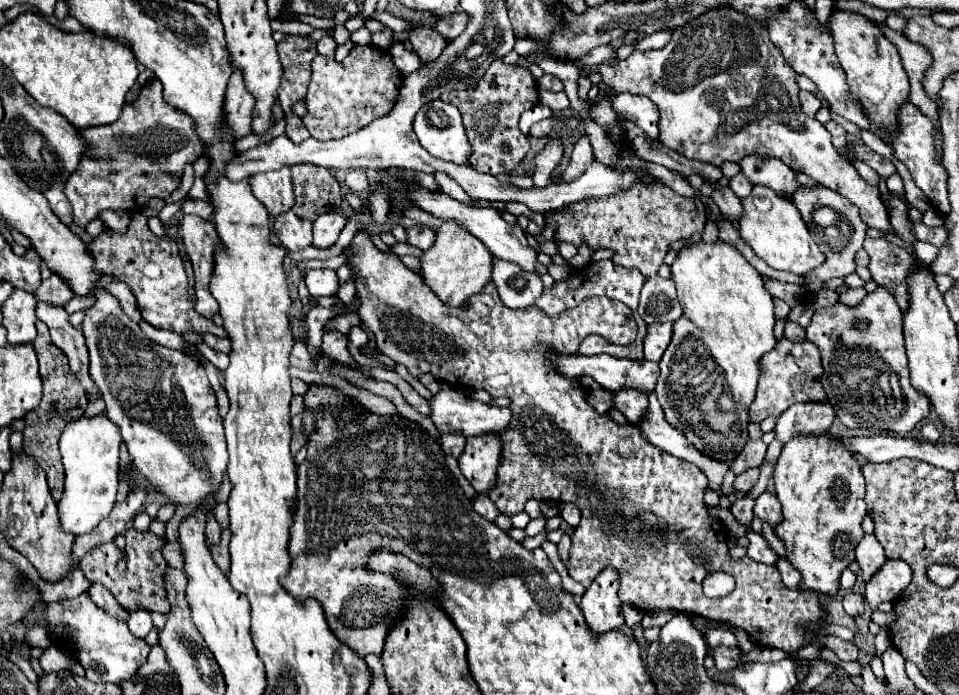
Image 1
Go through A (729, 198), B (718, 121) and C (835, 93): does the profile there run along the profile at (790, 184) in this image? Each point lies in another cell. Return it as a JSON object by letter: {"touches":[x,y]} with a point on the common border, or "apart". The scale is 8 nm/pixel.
{"A":"apart","B":{"touches":[769,157]},"C":"apart"}

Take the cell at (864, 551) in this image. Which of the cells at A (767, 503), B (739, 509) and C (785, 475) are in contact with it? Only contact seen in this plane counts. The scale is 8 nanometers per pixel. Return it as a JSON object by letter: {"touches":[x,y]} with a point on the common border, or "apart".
{"A":"apart","B":"apart","C":{"touches":[857,546]}}

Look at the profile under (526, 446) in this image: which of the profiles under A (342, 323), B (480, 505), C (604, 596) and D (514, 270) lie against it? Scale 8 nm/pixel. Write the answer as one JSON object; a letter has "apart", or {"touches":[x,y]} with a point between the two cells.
{"A":{"touches":[358,316]},"B":{"touches":[493,504]},"C":{"touches":[619,580]},"D":{"touches":[504,303]}}

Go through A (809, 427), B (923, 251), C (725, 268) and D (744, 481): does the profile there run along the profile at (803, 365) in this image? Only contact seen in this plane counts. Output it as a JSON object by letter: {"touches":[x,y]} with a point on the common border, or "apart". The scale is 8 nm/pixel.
{"A":{"touches":[801,402]},"B":"apart","C":{"touches":[757,380]},"D":"apart"}

